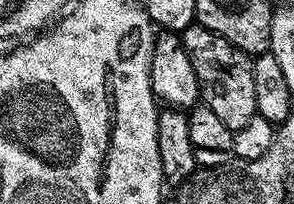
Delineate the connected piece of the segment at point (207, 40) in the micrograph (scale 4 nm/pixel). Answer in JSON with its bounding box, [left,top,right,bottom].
[180,24,257,131]

